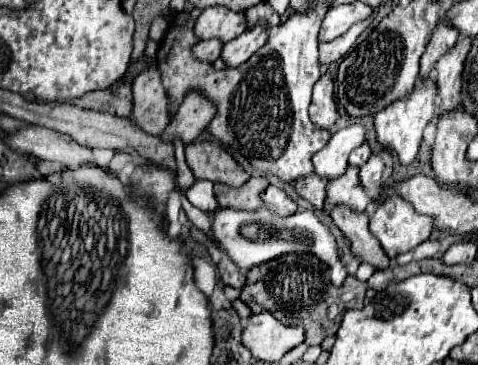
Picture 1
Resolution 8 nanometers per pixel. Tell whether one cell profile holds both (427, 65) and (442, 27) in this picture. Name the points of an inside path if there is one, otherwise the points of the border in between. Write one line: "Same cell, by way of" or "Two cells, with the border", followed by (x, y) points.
Same cell, by way of (437, 46)

